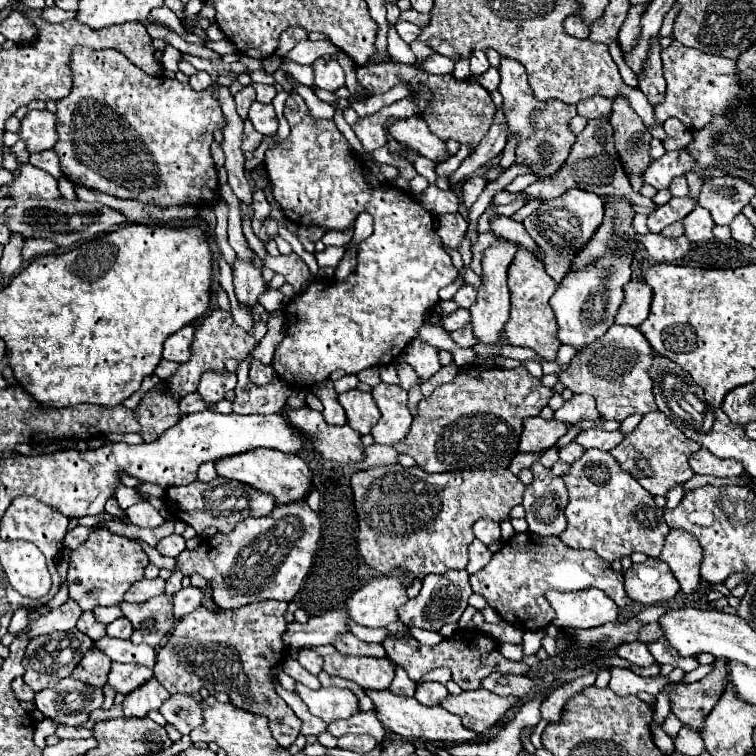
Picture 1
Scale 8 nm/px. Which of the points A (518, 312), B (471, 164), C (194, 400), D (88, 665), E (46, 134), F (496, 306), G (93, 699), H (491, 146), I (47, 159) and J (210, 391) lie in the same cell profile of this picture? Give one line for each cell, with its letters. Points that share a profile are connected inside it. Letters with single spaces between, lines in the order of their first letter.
A
B H
C
D
E
F
G
I
J

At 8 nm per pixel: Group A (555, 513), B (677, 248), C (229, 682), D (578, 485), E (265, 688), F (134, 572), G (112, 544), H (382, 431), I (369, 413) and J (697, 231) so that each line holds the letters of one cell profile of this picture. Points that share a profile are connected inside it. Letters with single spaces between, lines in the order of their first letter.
A
B
C E
D
F G
H
I
J

